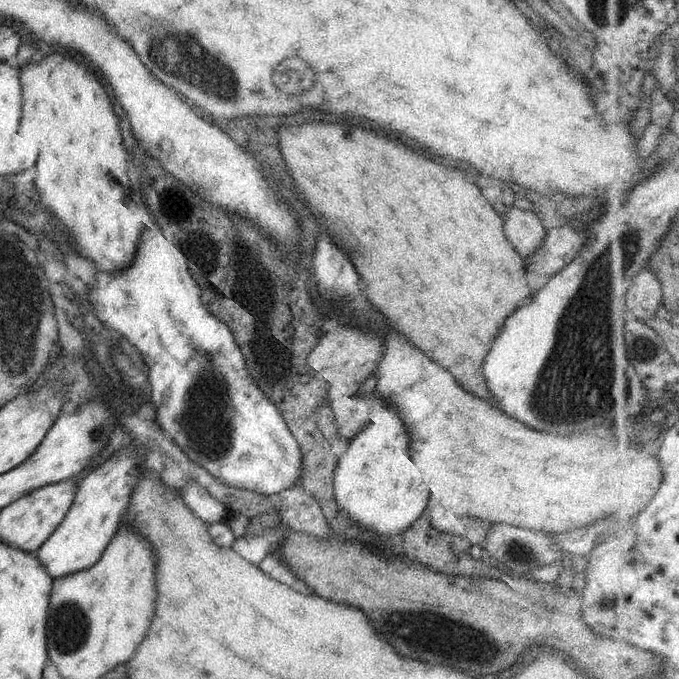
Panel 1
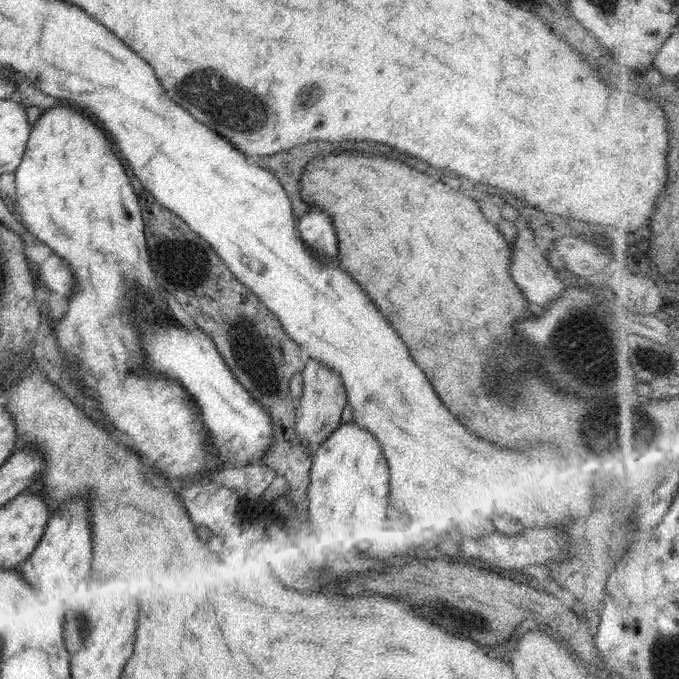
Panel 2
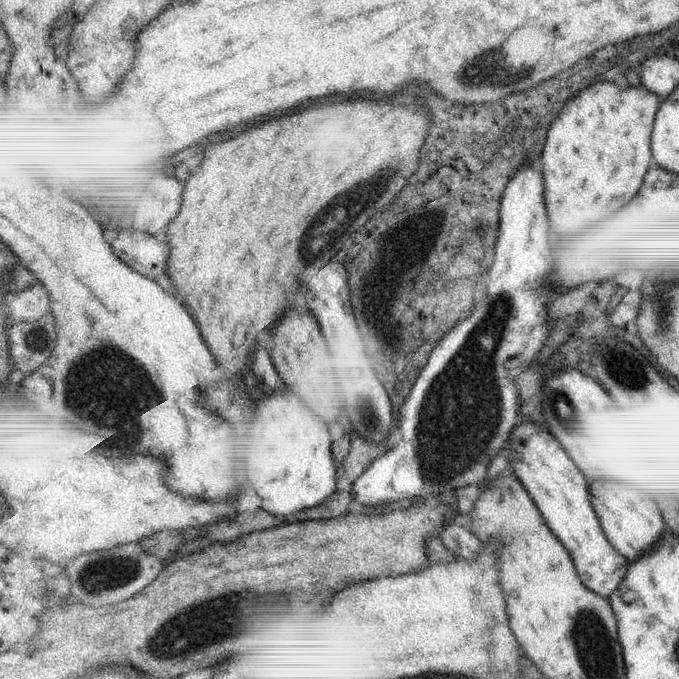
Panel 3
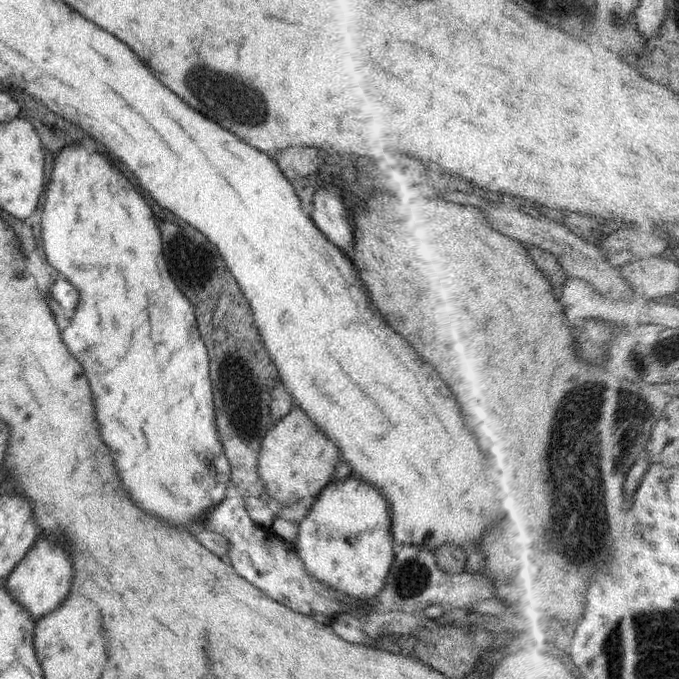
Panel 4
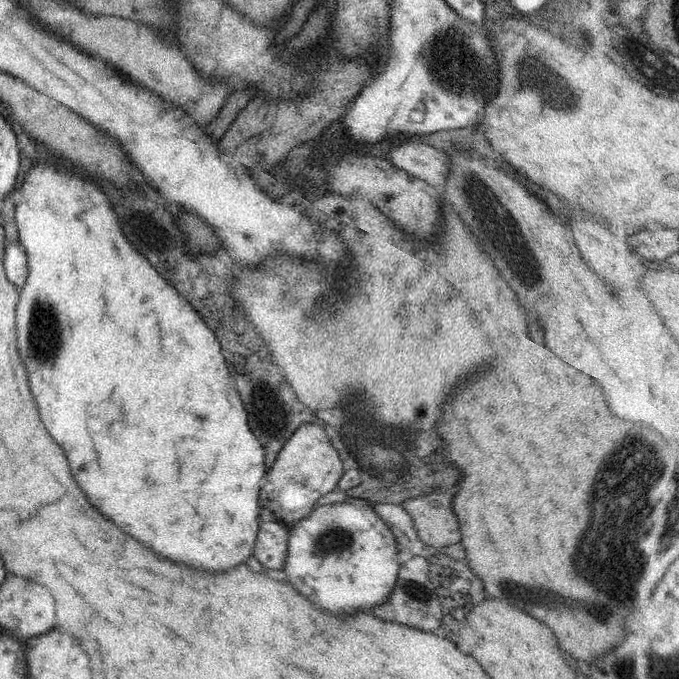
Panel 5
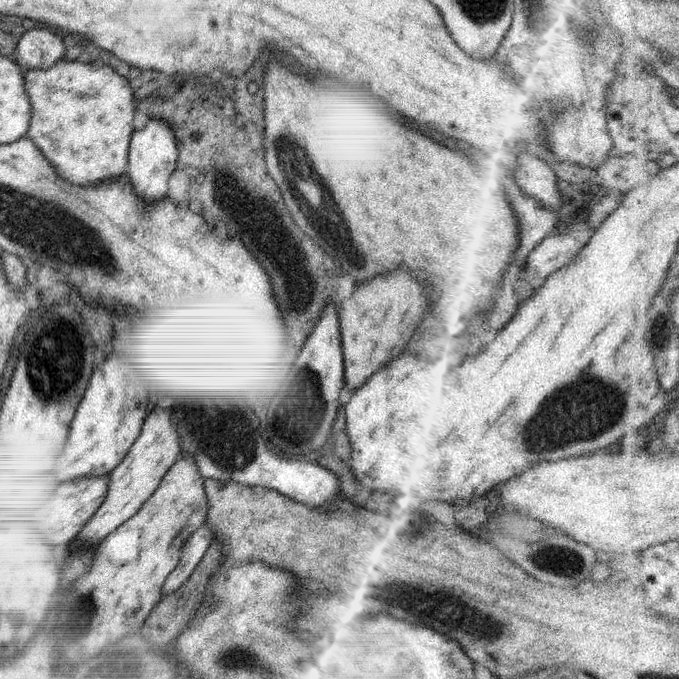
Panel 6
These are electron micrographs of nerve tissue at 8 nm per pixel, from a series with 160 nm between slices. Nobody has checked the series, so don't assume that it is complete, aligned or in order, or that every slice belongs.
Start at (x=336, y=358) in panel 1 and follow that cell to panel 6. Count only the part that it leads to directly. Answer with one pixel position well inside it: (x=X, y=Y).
(x=376, y=322)

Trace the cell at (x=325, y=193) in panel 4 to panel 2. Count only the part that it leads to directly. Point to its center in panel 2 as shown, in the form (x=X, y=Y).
(x=314, y=229)

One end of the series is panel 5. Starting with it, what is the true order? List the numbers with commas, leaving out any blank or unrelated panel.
5, 4, 2, 1, 3, 6

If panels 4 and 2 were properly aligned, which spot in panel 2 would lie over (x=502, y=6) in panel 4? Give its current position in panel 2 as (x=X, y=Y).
(x=518, y=16)

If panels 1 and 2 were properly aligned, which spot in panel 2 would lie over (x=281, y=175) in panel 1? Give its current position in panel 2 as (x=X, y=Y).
(x=277, y=194)

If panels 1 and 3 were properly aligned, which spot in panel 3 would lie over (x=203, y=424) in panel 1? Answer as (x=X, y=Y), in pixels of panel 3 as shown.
(x=473, y=428)

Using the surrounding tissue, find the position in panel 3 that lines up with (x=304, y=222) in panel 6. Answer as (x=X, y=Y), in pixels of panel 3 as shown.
(x=380, y=201)

